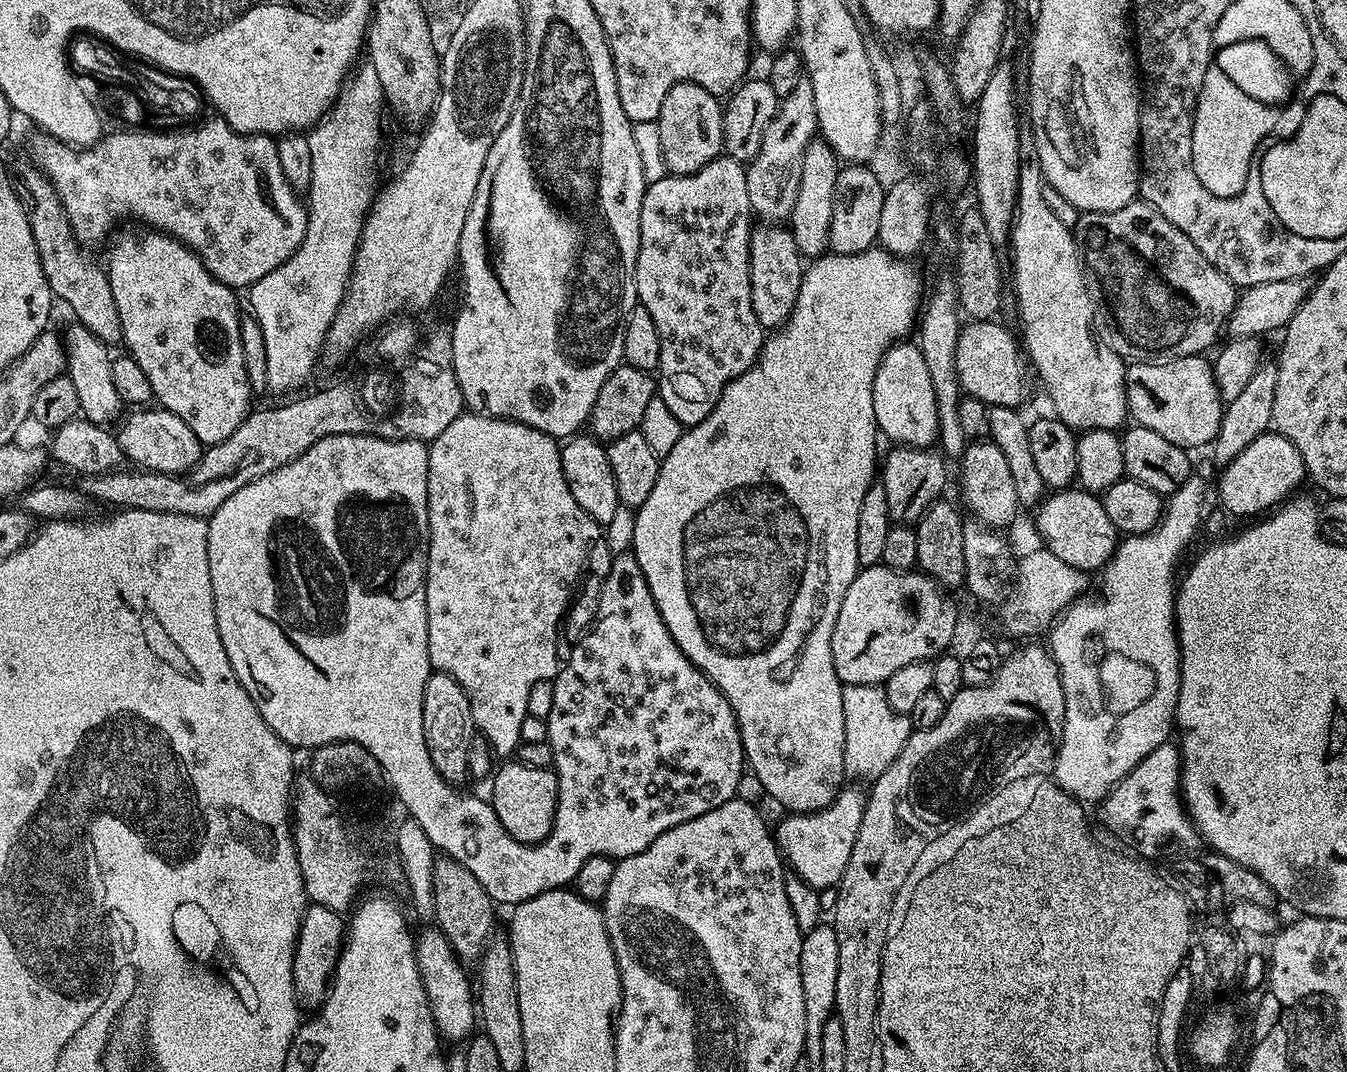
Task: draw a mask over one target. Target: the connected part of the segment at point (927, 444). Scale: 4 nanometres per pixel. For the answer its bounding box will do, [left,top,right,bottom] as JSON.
[874,343,940,448]

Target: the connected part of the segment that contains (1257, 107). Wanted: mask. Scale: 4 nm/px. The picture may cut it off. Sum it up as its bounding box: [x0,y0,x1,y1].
[1192,66,1277,198]

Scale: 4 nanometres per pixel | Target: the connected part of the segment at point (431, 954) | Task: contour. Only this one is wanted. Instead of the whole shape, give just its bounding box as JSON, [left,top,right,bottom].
[415,926,478,1041]

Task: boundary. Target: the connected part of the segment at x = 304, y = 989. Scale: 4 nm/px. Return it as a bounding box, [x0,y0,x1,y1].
[294,903,346,1009]

